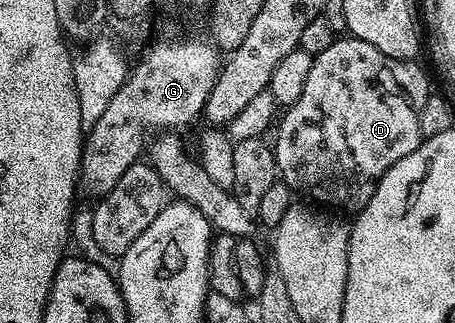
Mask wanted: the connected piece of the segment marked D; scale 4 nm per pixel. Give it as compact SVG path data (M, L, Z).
M341 36L334 37L331 48L327 48L325 51L313 55L311 72L307 76L307 85L304 86L299 100L295 100L295 104L291 104L284 113L280 115L279 121L275 126L275 131L277 130L277 142L274 141L272 147L273 155L277 161L277 173L280 181L286 182L298 195L306 194L307 197L314 198L314 200L309 199L314 203L326 202L327 205L338 206L341 210L359 212L371 200L371 196L377 187L377 181L379 181L392 166L399 164L399 160L403 160L403 156L415 152L415 148L421 146L423 139L421 129L419 128L418 107L415 103L418 100L428 98L431 90L430 87L425 87L429 82L429 78L425 75L423 67L416 66L418 64L416 61L383 56L383 52L379 52L379 48L371 48L371 44L367 44L367 40L359 40L352 36L344 37L345 38L341 38Z

